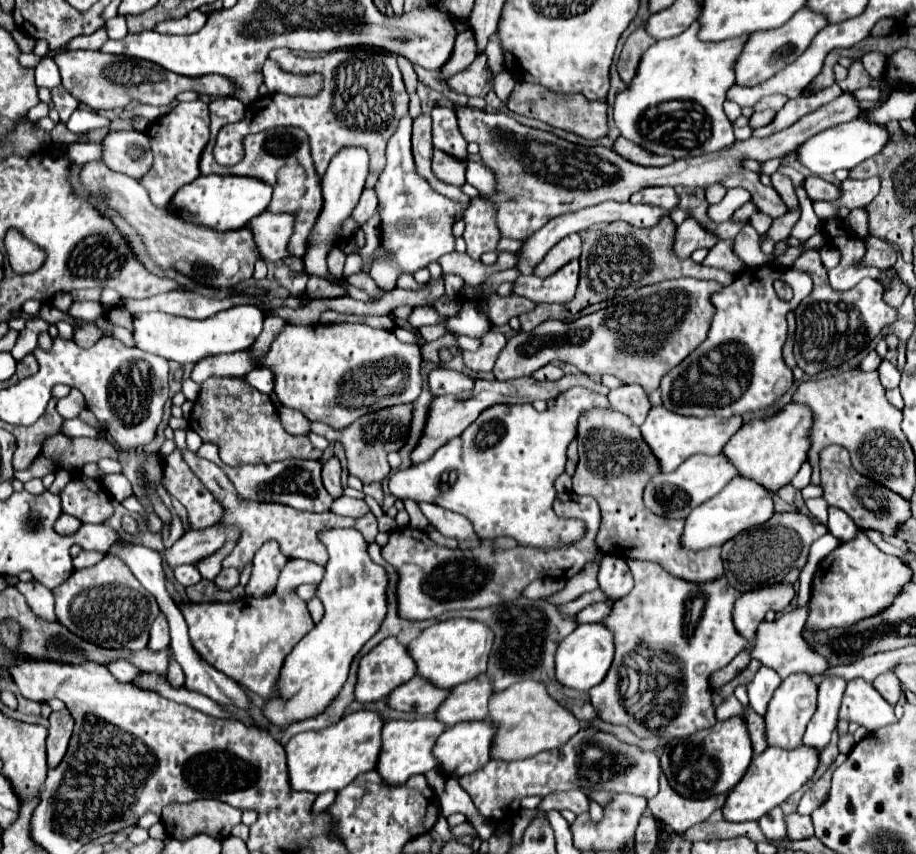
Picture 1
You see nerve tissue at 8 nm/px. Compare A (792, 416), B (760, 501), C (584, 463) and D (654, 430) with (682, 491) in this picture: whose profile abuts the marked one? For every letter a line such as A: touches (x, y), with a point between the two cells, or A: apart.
A: touches (730, 462)
B: touches (710, 497)
C: touches (650, 509)
D: touches (687, 458)

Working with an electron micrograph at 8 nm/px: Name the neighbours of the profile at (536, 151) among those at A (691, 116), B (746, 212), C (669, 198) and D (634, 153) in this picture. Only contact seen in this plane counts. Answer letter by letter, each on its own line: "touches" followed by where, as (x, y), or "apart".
A: touches (704, 153)
B: touches (755, 204)
C: touches (648, 187)
D: touches (637, 163)

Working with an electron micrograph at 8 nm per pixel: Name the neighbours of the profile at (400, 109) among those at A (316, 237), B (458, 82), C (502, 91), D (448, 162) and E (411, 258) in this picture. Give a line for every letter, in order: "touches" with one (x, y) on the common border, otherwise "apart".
A: touches (348, 147)
B: apart
C: apart
D: apart
E: touches (388, 141)

